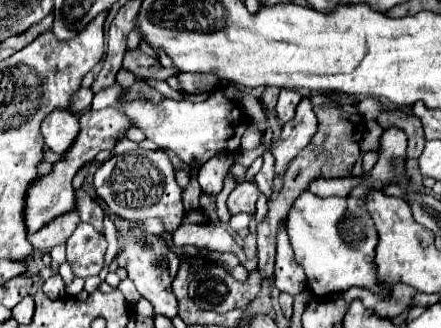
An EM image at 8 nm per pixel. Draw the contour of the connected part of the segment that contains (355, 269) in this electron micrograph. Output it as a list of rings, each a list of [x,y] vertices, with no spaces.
[[[305,190],[299,194],[293,208],[289,210],[287,232],[295,258],[305,270],[307,290],[313,296],[341,294],[353,286],[359,286],[381,294],[385,300],[389,298],[389,288],[385,288],[385,282],[377,276],[375,248],[379,242],[379,234],[373,226],[373,218],[365,208],[363,196],[321,198]]]

